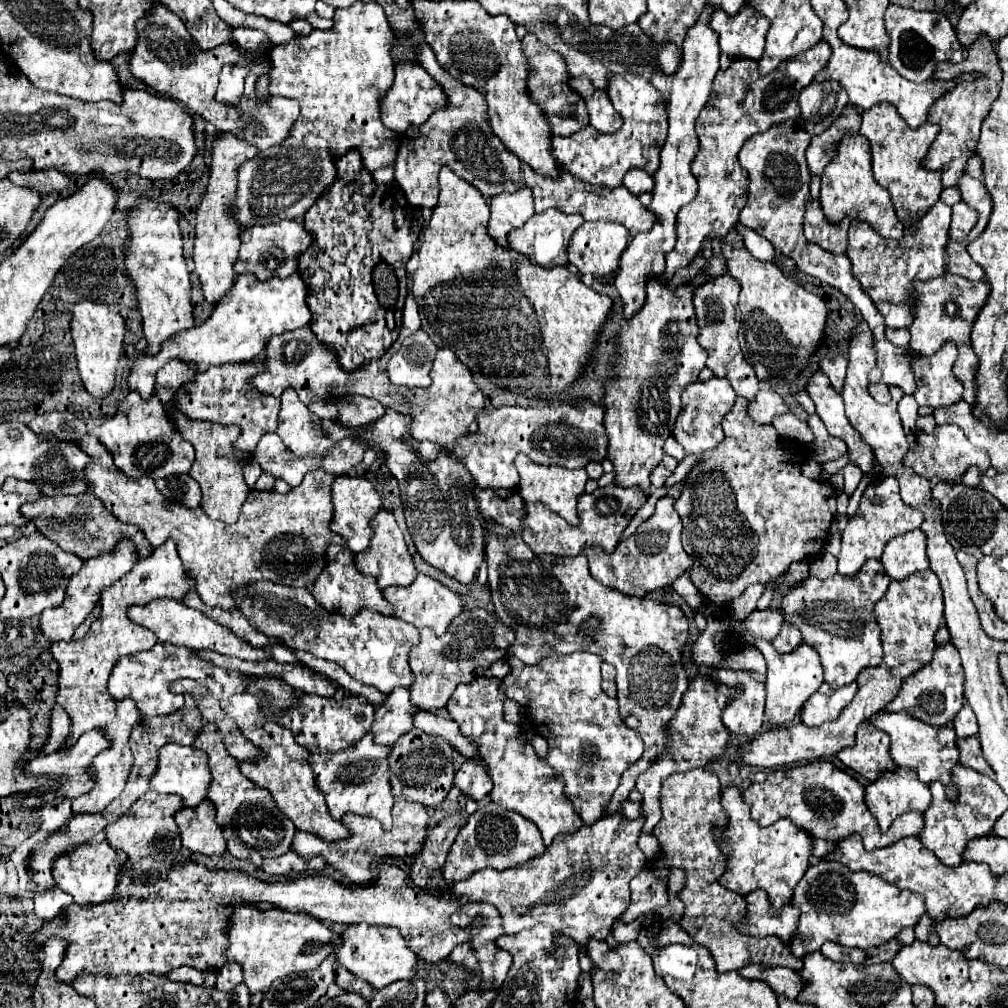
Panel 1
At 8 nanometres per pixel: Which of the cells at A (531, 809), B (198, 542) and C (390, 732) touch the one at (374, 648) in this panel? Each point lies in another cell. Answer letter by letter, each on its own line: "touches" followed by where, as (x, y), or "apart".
A: apart
B: touches (264, 580)
C: touches (397, 687)

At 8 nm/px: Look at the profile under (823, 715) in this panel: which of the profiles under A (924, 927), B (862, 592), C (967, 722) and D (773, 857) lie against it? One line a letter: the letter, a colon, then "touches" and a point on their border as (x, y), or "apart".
A: apart
B: touches (839, 687)
C: apart
D: apart

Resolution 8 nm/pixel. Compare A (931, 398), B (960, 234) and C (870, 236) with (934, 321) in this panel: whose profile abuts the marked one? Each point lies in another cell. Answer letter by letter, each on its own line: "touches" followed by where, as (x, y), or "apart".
A: touches (954, 360)
B: apart
C: touches (916, 294)

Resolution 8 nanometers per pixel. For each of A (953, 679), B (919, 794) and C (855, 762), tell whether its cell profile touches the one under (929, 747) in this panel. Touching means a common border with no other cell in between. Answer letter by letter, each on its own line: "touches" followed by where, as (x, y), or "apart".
A: touches (916, 718)
B: touches (916, 773)
C: touches (889, 743)

